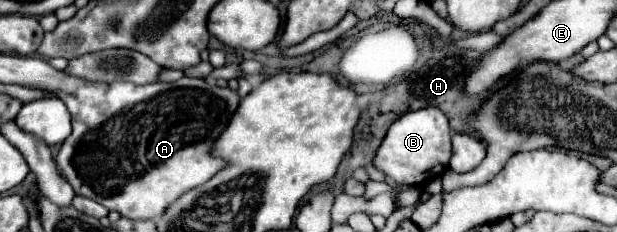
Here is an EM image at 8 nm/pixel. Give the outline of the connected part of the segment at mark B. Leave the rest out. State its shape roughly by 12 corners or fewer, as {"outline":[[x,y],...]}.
{"outline":[[439,109],[399,117],[375,167],[399,185],[441,177],[451,127]]}

